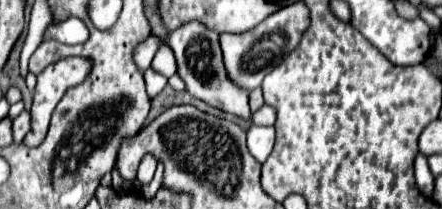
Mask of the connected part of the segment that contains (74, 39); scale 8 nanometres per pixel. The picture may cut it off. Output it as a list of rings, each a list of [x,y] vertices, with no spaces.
[[[69,18],[63,23],[51,23],[45,39],[57,39],[57,41],[68,44],[77,45],[84,43],[89,38],[89,30],[83,21],[79,18]]]

